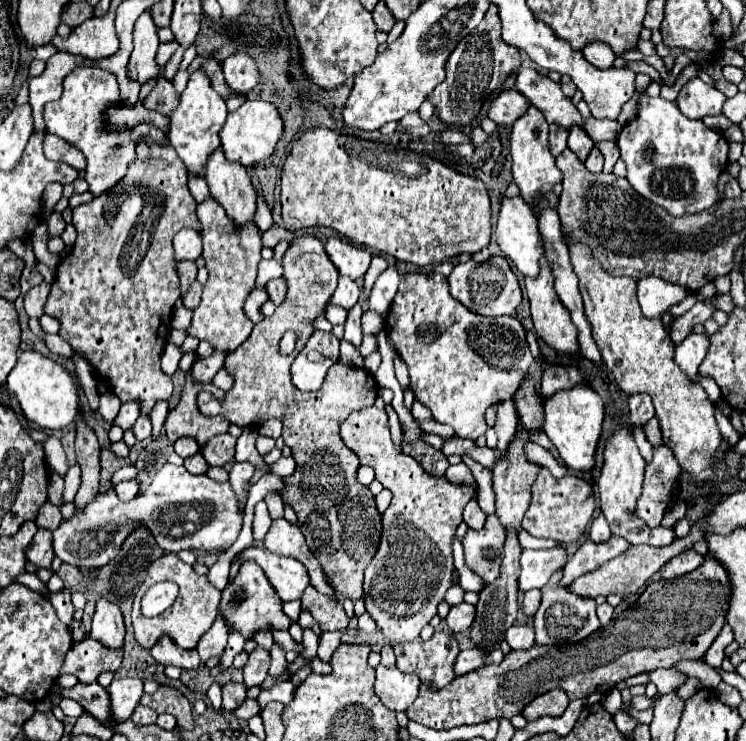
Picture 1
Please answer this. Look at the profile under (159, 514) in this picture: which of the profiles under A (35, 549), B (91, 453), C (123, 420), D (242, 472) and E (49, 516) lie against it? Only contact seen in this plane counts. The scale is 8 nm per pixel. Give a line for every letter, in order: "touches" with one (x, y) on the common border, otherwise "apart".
A: touches (52, 544)
B: touches (88, 503)
C: apart
D: touches (234, 490)
E: touches (58, 525)

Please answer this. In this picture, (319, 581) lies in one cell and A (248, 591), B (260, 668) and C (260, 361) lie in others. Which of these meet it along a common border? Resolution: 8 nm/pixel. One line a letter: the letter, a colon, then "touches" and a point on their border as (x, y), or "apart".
A: apart
B: apart
C: touches (316, 559)

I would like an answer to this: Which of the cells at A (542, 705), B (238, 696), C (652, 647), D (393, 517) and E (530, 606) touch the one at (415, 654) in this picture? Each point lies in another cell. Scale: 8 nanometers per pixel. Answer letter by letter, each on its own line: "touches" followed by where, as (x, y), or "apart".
A: apart
B: apart
C: touches (441, 688)
D: touches (406, 642)
E: apart

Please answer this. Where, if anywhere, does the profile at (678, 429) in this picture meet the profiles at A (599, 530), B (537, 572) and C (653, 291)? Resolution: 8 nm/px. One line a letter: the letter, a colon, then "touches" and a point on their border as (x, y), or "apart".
A: apart
B: apart
C: touches (640, 305)

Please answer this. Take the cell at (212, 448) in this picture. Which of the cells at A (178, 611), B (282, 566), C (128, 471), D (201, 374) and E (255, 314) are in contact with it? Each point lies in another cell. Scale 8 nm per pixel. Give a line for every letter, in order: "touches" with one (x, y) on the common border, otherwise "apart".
A: apart
B: apart
C: apart
D: apart
E: apart

